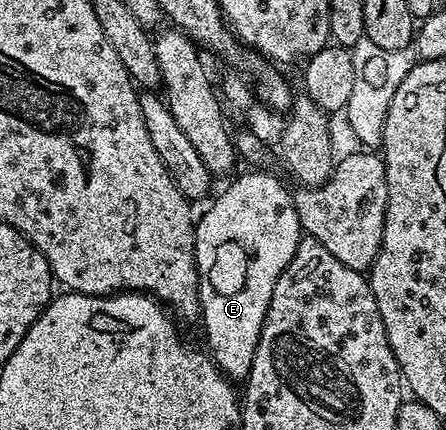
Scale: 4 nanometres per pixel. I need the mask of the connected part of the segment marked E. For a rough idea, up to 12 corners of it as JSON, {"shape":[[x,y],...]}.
{"shape":[[232,180],[194,229],[214,364],[249,379],[304,237],[291,188]]}

